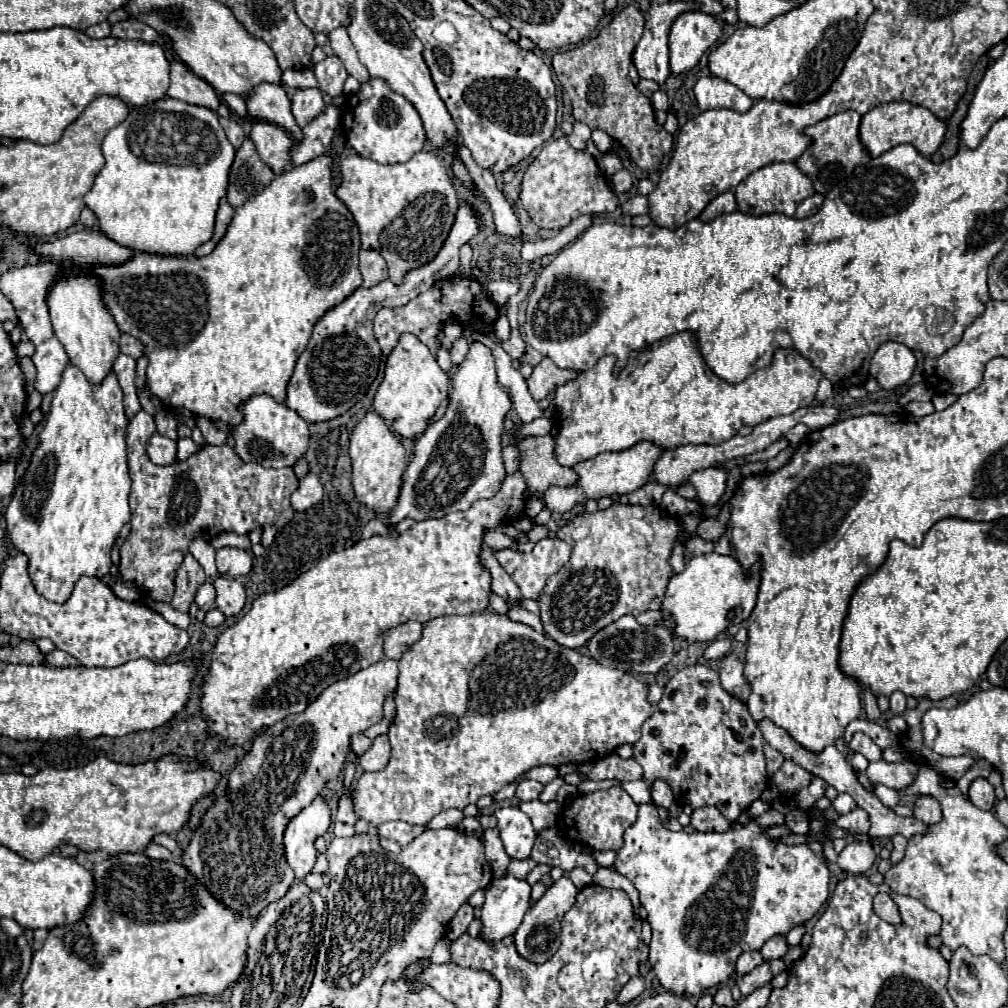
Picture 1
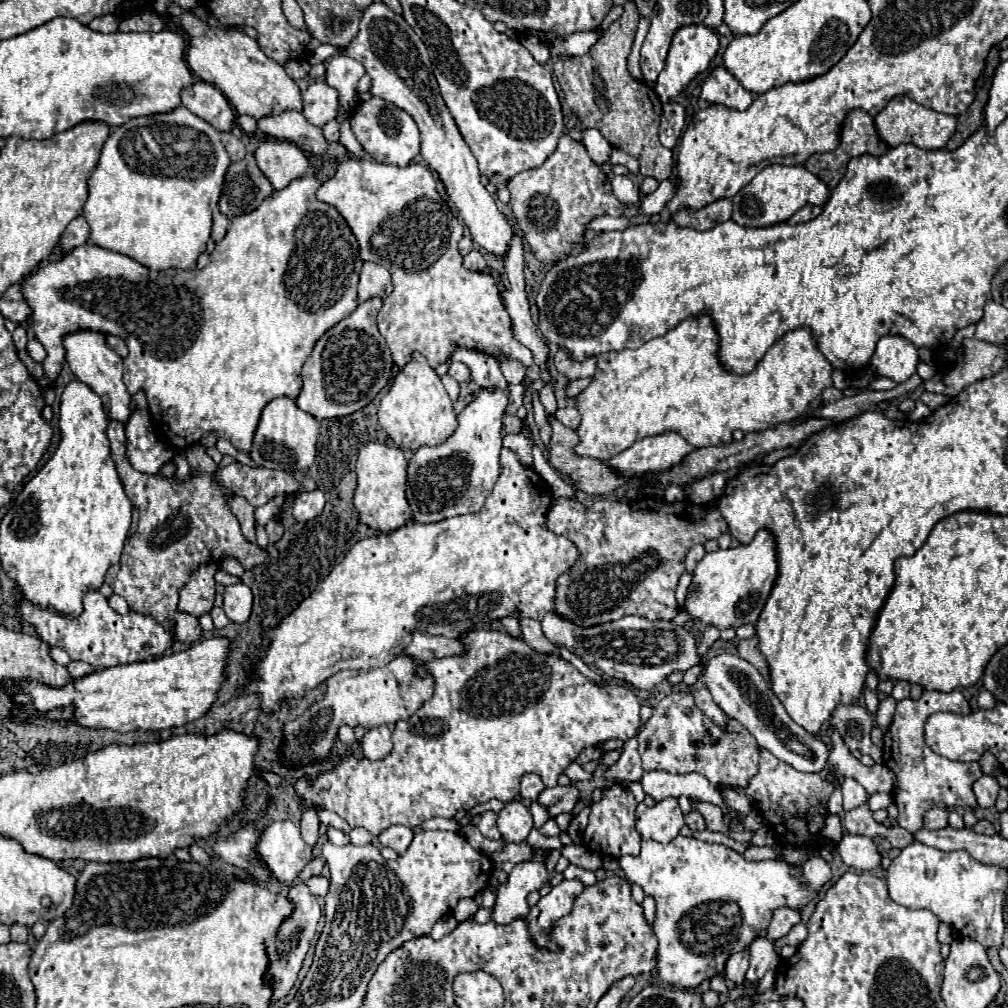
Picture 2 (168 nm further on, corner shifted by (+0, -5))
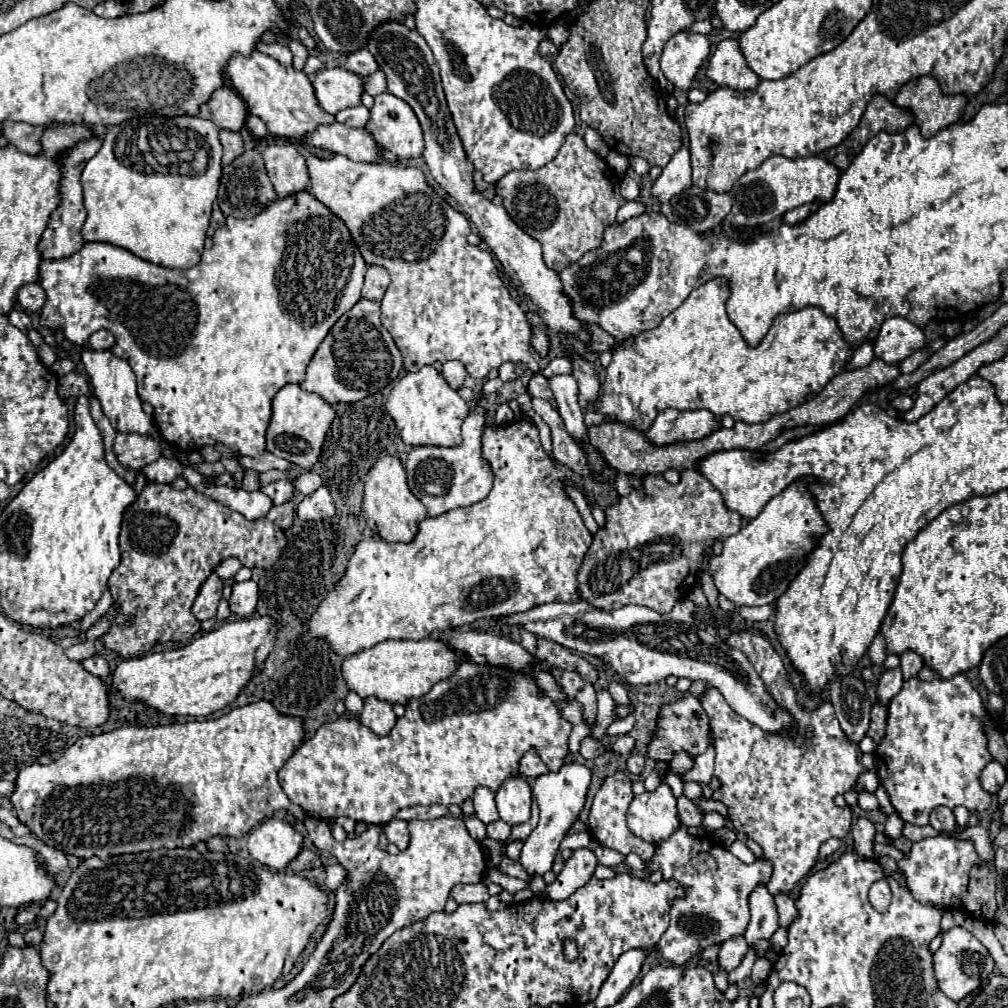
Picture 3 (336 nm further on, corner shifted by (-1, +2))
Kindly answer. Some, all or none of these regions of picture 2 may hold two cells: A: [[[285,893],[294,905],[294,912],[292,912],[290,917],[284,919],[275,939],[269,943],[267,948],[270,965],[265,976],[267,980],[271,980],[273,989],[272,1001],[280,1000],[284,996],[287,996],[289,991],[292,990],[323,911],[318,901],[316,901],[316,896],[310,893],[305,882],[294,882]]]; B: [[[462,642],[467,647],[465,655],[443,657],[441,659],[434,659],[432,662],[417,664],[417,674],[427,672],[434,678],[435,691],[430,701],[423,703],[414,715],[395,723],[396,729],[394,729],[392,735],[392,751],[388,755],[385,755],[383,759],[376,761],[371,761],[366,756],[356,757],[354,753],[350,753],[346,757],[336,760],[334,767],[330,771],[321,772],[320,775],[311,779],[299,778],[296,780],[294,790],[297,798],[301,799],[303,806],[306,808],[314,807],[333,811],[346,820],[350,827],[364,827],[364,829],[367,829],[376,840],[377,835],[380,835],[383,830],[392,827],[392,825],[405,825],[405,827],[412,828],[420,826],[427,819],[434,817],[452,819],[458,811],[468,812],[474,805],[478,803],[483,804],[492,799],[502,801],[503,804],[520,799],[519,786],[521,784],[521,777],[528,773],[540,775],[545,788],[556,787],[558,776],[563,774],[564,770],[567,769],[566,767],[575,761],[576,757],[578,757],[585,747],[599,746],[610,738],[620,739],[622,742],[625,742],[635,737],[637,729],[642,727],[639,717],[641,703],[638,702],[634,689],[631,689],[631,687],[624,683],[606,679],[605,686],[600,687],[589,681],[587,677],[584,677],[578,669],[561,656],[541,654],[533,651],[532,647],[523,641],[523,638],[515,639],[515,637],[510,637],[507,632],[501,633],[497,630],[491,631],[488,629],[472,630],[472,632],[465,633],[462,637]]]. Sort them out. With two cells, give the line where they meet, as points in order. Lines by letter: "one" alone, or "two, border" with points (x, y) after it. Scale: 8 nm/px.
A: one
B: one

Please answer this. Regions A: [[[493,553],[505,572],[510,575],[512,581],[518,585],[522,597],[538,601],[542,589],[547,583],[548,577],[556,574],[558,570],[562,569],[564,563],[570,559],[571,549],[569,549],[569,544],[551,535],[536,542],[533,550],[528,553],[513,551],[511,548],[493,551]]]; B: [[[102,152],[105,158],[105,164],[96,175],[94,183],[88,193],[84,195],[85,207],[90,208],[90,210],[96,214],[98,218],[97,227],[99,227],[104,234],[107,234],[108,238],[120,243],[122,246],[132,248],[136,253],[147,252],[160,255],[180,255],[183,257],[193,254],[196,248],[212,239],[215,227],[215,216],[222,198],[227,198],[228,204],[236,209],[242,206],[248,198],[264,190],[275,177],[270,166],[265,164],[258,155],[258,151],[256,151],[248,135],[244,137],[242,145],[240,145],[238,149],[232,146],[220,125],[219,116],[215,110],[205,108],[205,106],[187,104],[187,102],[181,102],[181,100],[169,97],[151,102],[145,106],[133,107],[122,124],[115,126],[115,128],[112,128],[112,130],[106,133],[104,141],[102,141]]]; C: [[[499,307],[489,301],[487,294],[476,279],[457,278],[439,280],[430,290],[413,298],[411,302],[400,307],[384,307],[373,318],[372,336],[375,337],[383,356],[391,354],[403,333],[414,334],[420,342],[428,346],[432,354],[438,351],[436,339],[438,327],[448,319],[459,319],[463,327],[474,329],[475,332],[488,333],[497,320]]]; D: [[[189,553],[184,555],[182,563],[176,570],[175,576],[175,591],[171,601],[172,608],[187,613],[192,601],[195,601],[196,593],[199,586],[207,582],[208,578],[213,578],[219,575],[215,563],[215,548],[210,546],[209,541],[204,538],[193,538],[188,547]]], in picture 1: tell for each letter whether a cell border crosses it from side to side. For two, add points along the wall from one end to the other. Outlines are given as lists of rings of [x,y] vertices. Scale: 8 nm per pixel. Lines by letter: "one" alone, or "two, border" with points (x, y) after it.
A: one
B: two, border (237, 149), (230, 166), (225, 197)
C: one
D: two, border (189, 552), (200, 565), (208, 577)

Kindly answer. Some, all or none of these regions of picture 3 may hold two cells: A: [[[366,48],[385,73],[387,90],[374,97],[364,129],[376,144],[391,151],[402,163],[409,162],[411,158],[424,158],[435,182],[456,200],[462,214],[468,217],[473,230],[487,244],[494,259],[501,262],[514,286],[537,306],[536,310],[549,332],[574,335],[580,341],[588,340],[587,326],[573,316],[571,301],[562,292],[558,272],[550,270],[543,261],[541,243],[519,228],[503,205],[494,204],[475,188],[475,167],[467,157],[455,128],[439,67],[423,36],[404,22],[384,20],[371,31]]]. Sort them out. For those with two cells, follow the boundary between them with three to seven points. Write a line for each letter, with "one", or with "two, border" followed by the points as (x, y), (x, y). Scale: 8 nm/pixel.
A: two, border (386, 91), (402, 99), (416, 115), (423, 135), (422, 155)

